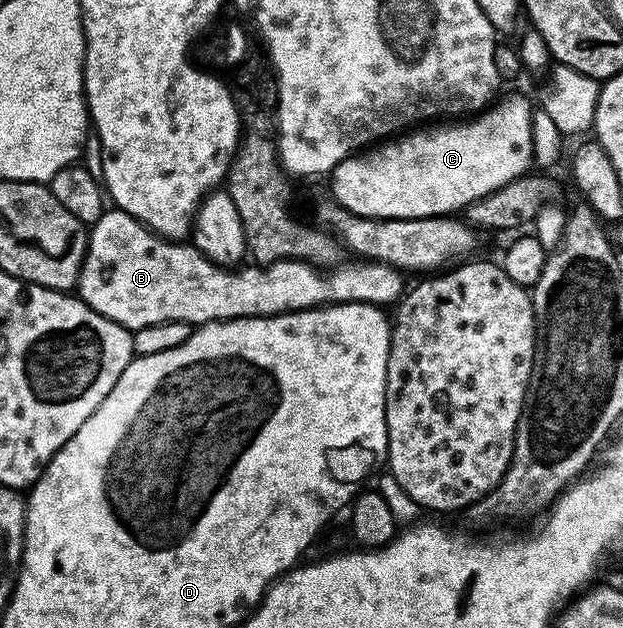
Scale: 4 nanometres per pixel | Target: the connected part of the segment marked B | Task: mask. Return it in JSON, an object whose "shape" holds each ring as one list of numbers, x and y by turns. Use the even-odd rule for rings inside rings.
{"shape":[[118,209,104,210,103,216,97,220,90,228,87,237,87,256,83,259,83,268,79,274,79,281,77,284,78,298,83,302,88,303,90,307,97,313,101,313,109,321,119,323,126,327,128,331,135,332,145,325,157,325,165,321,185,321,192,325,202,325,210,323,217,319,266,319,269,315,285,315,288,311,309,311,313,307,322,307,324,305,334,305,336,303,373,303,376,305,391,305,398,304,399,300,405,294,405,286,403,287,404,272,397,267,393,267,387,263,376,261,355,261,357,263,340,262,334,269,320,270,320,268,310,264,304,263,301,259,282,259,276,263,259,266,248,265,240,266,238,269,228,269,225,267,216,267,211,260,204,257,194,245,188,245,183,241,172,241,165,239,161,235,156,235,155,232,149,230,143,223,138,223,129,213]]}

